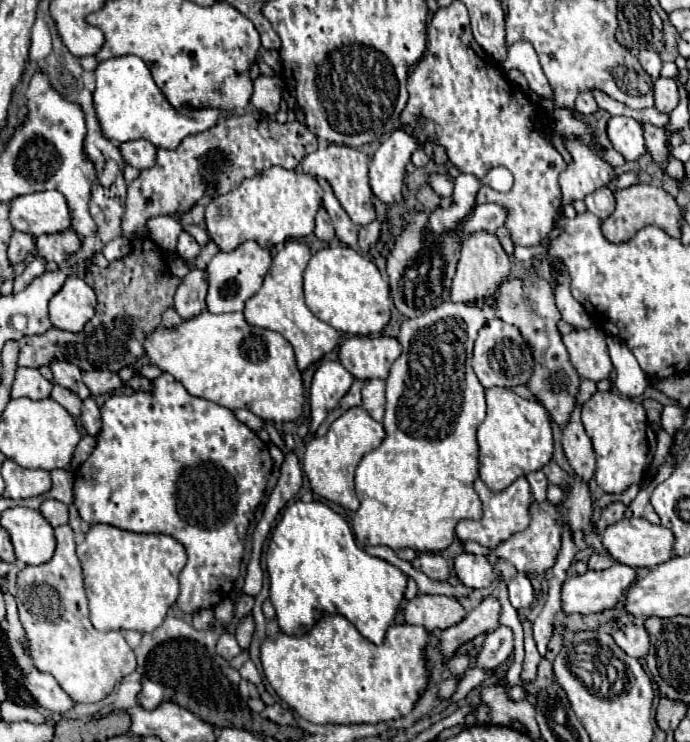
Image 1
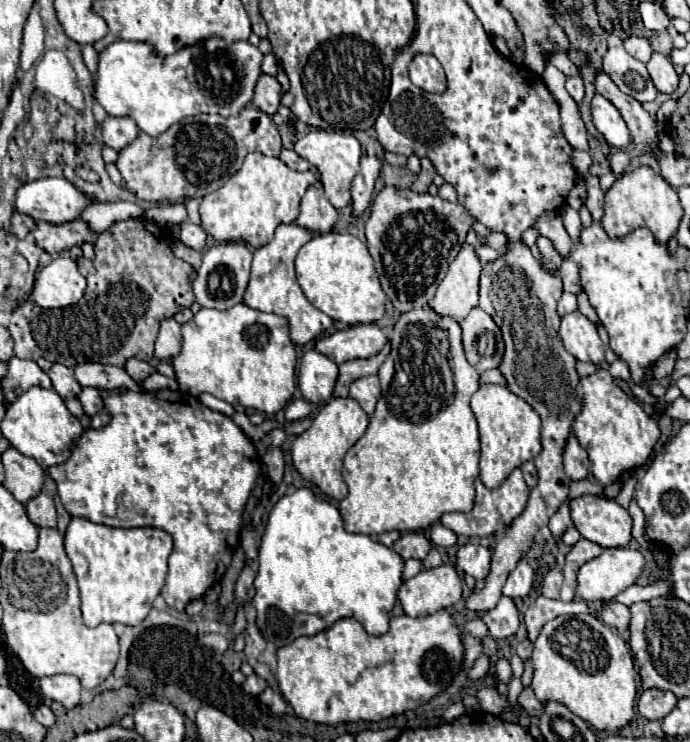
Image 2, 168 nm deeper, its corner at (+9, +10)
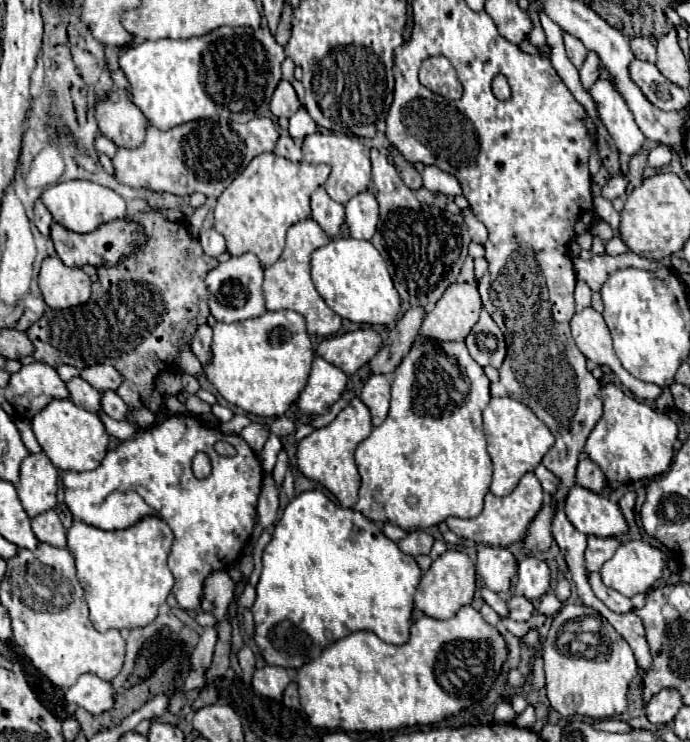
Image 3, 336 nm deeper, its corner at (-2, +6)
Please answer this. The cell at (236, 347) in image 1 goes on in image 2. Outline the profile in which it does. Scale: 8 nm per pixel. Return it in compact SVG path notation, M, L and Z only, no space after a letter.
M240 303L228 311L200 309L192 321L182 325L184 345L180 355L172 357L176 379L180 389L190 395L210 393L226 403L242 405L246 409L256 409L260 413L272 415L284 409L296 389L296 349L290 339L290 325L286 317L276 313L262 313Z

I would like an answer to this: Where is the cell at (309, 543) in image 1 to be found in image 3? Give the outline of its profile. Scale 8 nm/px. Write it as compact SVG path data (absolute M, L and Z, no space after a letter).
M305 491L285 507L271 541L263 549L263 571L257 585L257 599L251 607L255 641L267 665L293 669L315 659L327 645L359 629L373 631L385 643L403 645L409 639L413 595L419 579L421 569L417 561L387 539L377 523L355 509L335 505L321 491Z

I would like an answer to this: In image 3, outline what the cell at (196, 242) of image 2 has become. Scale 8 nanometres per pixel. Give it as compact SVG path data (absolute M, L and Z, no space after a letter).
M207 229L207 231L201 231L199 235L199 241L201 241L201 247L207 255L211 257L217 257L225 251L225 239L215 231L215 229Z

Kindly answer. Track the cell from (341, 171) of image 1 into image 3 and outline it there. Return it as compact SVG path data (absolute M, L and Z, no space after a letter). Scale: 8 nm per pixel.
M319 128L313 135L307 135L303 141L303 157L307 163L325 163L331 167L331 175L325 183L325 189L333 201L347 203L357 193L365 191L371 181L371 159L369 149L357 139L349 135L335 135L335 133Z

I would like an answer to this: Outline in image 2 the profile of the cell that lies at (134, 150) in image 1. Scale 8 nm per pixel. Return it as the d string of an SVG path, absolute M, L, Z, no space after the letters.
M108 115L102 123L102 139L108 147L120 151L124 145L130 145L138 135L138 127L130 117L112 117Z

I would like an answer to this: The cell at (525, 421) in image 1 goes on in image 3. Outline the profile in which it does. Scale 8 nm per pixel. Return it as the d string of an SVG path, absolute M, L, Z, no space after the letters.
M491 397L489 405L483 411L483 425L489 445L487 449L493 461L491 493L503 497L515 489L525 473L533 471L541 463L541 459L553 445L553 435L527 405L513 397Z

